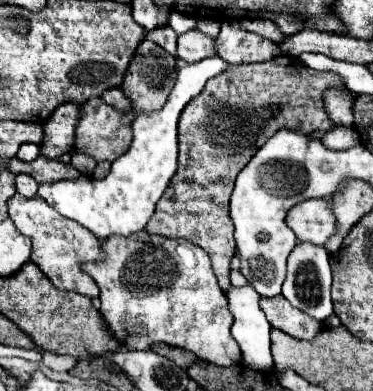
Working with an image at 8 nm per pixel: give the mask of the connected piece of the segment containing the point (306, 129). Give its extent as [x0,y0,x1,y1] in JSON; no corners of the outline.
[145,55,343,291]

